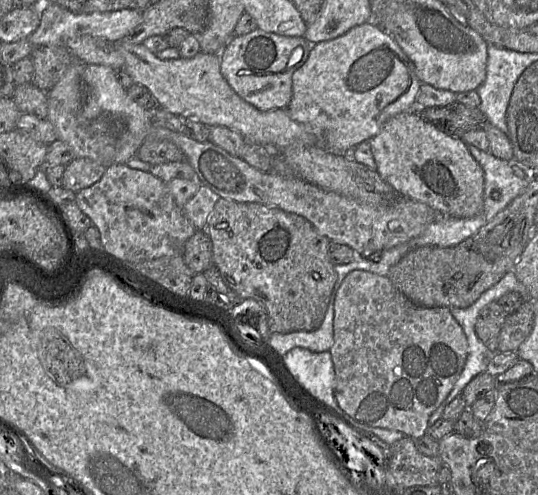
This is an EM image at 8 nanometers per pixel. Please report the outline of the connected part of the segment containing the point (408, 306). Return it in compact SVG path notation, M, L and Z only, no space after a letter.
M353 270L345 276L337 292L334 303L333 330L334 343L329 352L331 353L335 370L334 396L342 411L353 420L366 426L397 430L413 439L424 436L427 432L430 415L452 390L467 359L468 343L466 335L460 324L452 316L450 309L447 307L423 307L416 305L392 284L388 276L380 276L365 270Z

